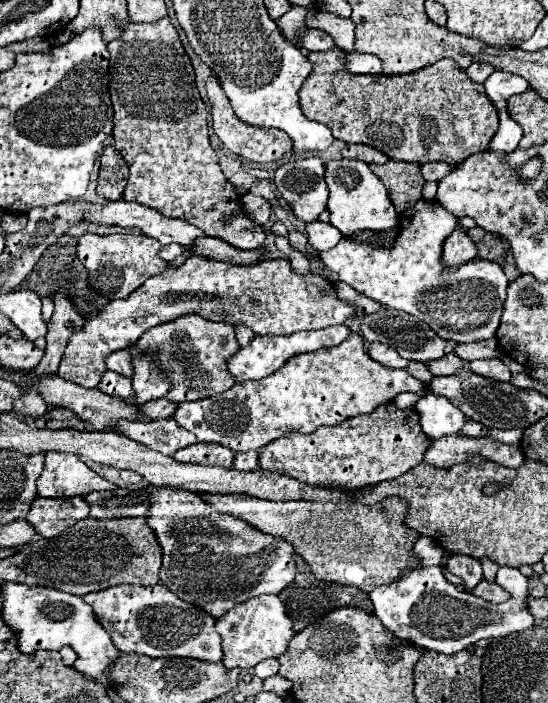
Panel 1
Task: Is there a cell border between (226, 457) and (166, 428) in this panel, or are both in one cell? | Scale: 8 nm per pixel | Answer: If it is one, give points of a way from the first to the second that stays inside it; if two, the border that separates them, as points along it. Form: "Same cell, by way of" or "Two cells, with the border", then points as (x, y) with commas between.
Two cells, with the border (172, 457), (178, 450), (186, 448), (186, 446), (191, 446), (192, 444), (198, 443), (199, 441)

